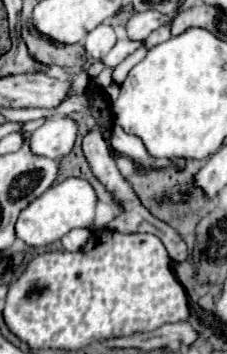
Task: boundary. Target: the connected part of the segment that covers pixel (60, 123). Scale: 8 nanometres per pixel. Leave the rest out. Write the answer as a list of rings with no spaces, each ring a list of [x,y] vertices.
[[[70,117],[46,119],[42,127],[32,133],[32,151],[36,155],[62,159],[74,147],[78,135],[78,123]]]

